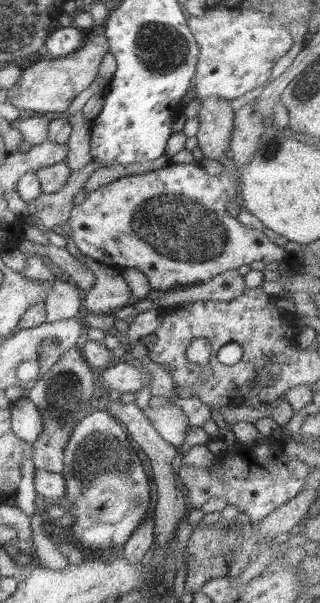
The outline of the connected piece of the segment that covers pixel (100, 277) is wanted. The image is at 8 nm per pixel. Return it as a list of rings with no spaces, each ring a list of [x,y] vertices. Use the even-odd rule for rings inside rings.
[[[99,261],[86,263],[96,275],[96,283],[86,292],[83,306],[89,313],[111,314],[129,306],[131,291],[119,272],[111,267],[99,264]]]

